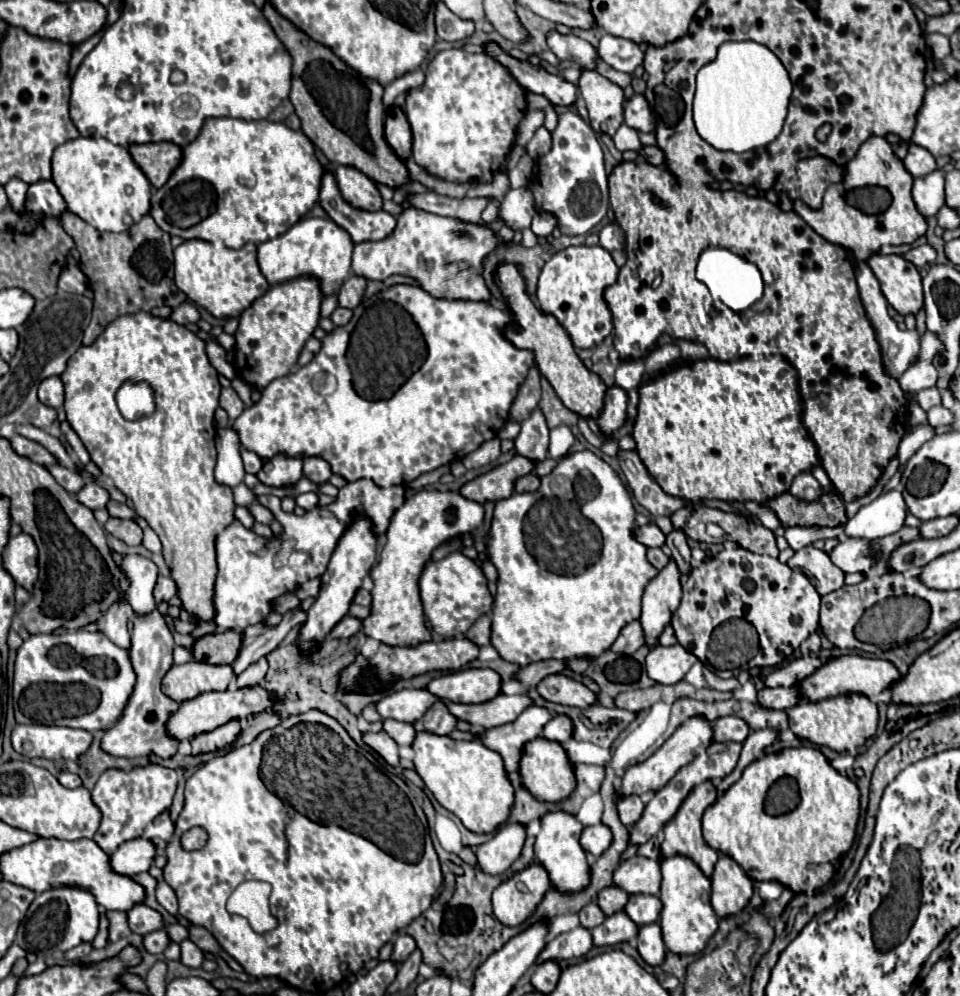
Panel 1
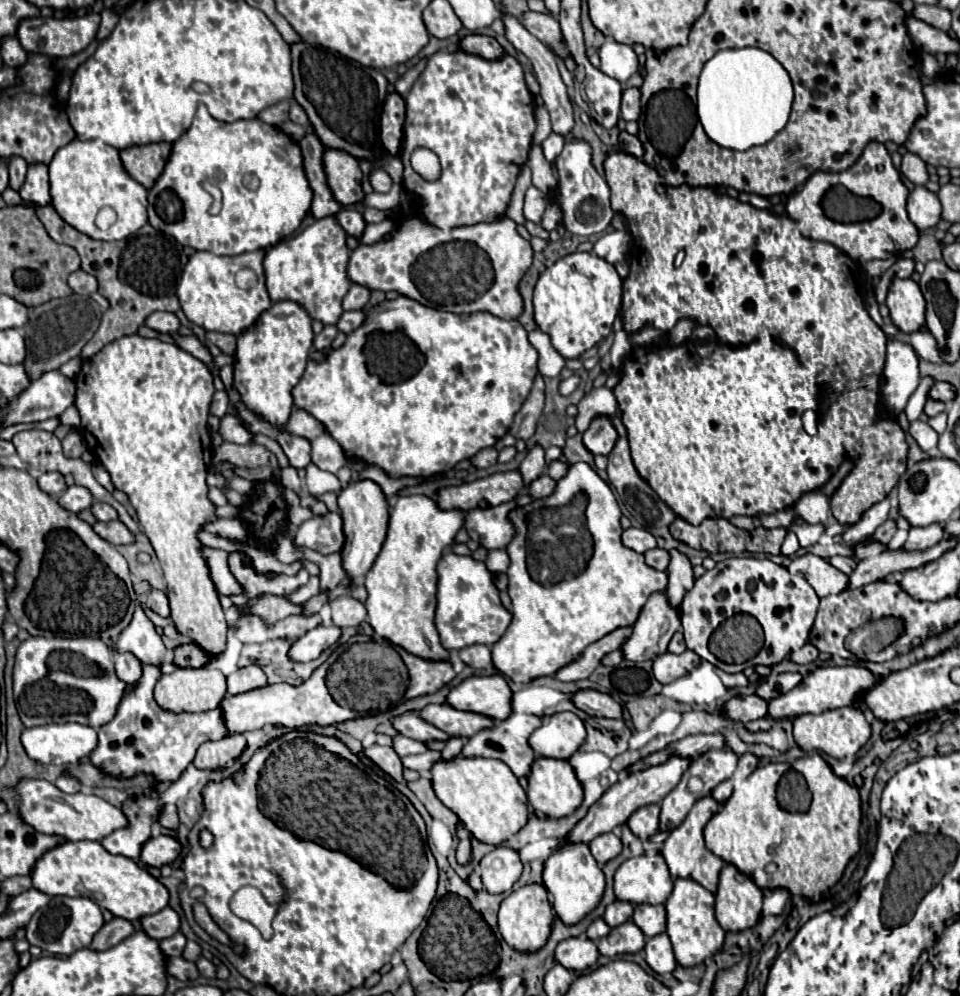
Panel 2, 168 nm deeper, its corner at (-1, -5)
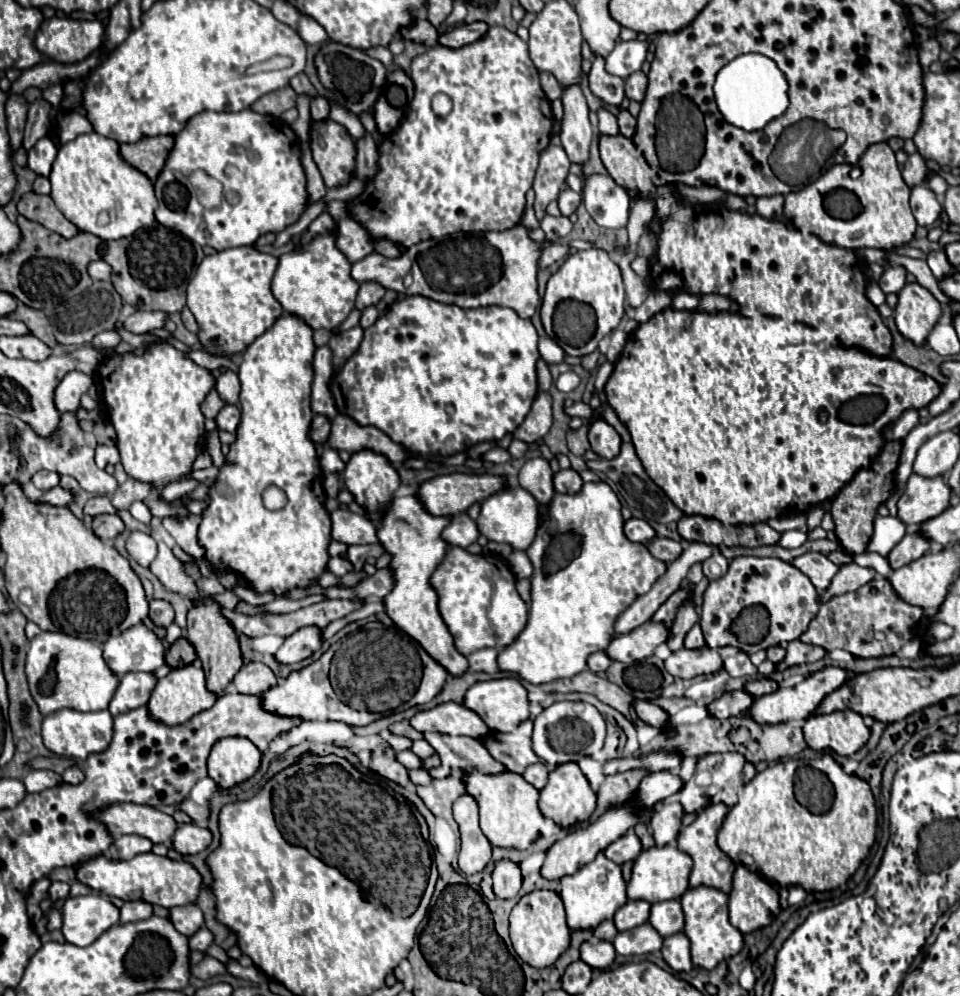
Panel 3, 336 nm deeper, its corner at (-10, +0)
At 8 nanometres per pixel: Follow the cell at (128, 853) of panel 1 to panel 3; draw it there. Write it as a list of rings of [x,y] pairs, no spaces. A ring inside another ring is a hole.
[[[182,824],[174,834],[174,850],[188,856],[206,850],[212,842],[212,832],[196,824]]]

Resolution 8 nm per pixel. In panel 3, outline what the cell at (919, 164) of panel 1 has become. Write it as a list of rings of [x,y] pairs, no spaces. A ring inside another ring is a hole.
[[[912,154],[912,156],[908,156],[908,160],[906,160],[906,164],[904,164],[904,174],[902,174],[902,178],[904,178],[904,182],[912,188],[912,186],[922,184],[926,172],[928,172],[928,168],[926,168],[926,164],[924,164],[924,158],[922,158],[920,154]]]

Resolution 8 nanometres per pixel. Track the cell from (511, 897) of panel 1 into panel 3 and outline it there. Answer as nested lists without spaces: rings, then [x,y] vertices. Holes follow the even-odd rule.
[[[536,890],[526,894],[510,914],[510,938],[516,954],[524,962],[534,968],[552,966],[570,946],[570,930],[566,926],[566,914],[560,896],[550,890]]]

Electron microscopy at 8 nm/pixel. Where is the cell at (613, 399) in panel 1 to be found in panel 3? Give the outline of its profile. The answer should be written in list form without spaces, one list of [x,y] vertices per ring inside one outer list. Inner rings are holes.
[[[596,420],[596,422],[590,424],[588,438],[590,438],[592,450],[594,450],[598,456],[602,456],[602,458],[606,458],[606,460],[618,456],[618,450],[620,450],[622,440],[620,440],[618,432],[616,432],[610,424],[606,424],[604,420]]]

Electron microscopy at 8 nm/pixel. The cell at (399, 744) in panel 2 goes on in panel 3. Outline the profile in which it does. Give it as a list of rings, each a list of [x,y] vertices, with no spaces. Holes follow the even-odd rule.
[[[416,740],[414,746],[412,746],[412,752],[418,756],[418,758],[428,758],[434,754],[434,748],[426,742],[426,740]]]

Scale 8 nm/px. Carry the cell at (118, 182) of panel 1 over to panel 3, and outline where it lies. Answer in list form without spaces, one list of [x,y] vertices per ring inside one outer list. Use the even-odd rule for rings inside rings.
[[[96,132],[80,134],[72,142],[58,150],[48,176],[52,184],[52,200],[58,210],[82,232],[90,232],[102,240],[120,240],[134,234],[138,228],[146,228],[154,222],[154,210],[158,200],[154,196],[152,182],[126,164],[118,154],[118,142],[100,136]],[[98,214],[108,214],[108,224],[98,224]]]

